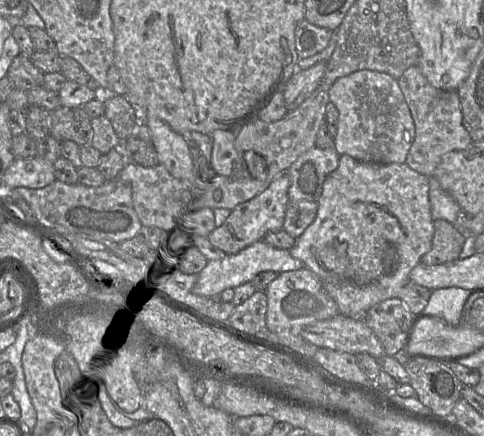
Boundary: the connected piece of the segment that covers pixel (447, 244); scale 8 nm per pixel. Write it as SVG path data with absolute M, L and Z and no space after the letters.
M436 219L433 222L432 246L422 256L421 262L426 265L439 265L458 259L465 242L466 233L444 219Z

